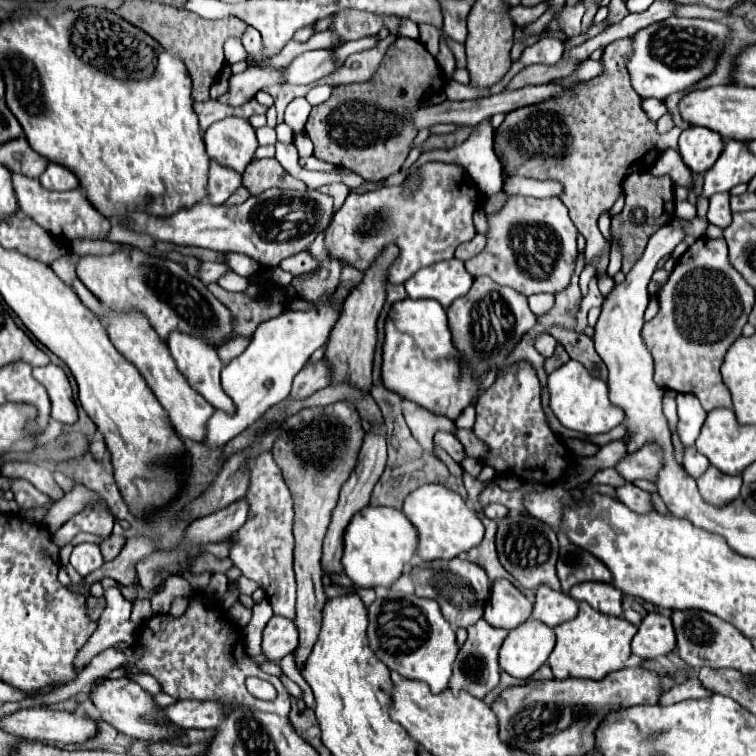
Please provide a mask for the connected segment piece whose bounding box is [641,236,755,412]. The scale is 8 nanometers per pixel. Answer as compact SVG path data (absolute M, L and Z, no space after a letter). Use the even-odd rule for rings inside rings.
M699 238L689 250L679 258L675 270L671 272L667 284L659 290L659 312L653 320L643 326L643 342L653 354L657 384L665 390L689 392L695 394L701 406L709 412L713 408L731 408L731 394L721 380L721 364L729 346L741 336L743 326L747 324L749 312L755 304L755 290L745 282L745 278L729 264L727 244L723 238Z

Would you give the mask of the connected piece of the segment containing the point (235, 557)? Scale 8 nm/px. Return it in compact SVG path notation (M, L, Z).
M261 456L249 464L251 484L247 492L249 500L249 520L233 534L231 560L241 568L243 576L261 584L267 592L267 600L273 606L273 612L285 618L295 620L295 574L293 574L293 498L291 492L277 468L273 456Z

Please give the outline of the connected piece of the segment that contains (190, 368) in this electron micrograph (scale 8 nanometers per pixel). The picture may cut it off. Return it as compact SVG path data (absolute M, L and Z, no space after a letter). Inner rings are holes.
M173 332L173 336L169 336L169 340L167 340L167 346L169 346L169 352L171 352L179 372L185 376L185 380L191 384L191 388L197 390L213 408L223 410L227 414L233 414L235 412L233 400L221 388L219 374L221 374L223 364L221 364L219 356L217 356L217 350L209 342L203 342L203 340L195 338L195 336L185 336L181 332Z

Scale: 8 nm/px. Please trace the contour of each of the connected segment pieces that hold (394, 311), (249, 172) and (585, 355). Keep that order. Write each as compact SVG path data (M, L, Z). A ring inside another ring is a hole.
M411 300L395 302L385 322L383 362L381 362L383 386L405 400L411 400L435 414L455 420L471 402L481 384L473 378L471 368L461 360L451 344L451 332L447 314L435 300Z
M275 158L251 160L243 172L243 184L253 196L259 196L267 188L293 188L293 190L307 188L301 180L289 176Z
M551 328L551 336L565 348L571 360L585 364L591 376L597 376L599 380L607 382L607 368L603 360L597 356L593 348L593 340L589 336L577 334L577 332L565 332L561 328Z

